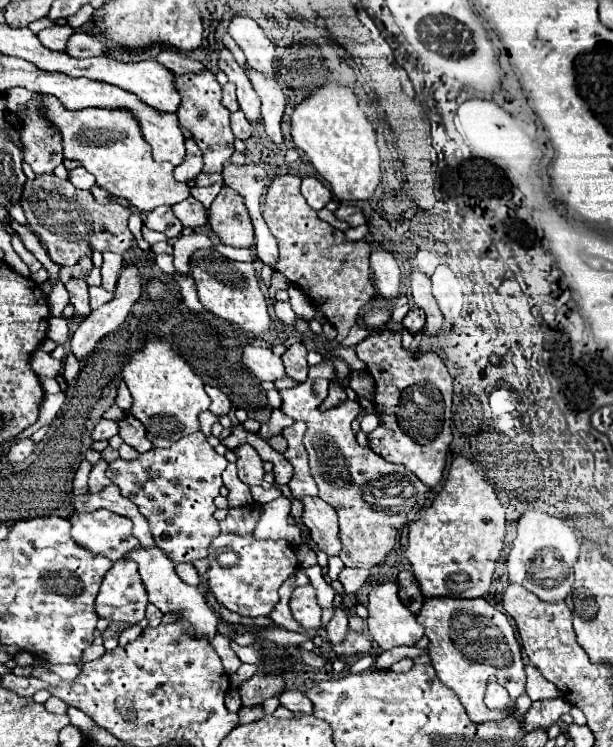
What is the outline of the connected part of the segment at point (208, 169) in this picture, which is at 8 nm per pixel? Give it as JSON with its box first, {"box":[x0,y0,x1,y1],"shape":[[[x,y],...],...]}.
{"box":[174,68,234,174],"shape":[[[208,68],[202,72],[186,72],[186,74],[174,74],[176,90],[182,96],[180,108],[176,110],[176,116],[180,120],[180,126],[188,128],[192,132],[194,142],[202,150],[204,156],[204,174],[222,172],[224,164],[230,162],[230,156],[234,154],[234,134],[230,130],[230,112],[222,106],[222,88],[216,80],[216,74]]]}

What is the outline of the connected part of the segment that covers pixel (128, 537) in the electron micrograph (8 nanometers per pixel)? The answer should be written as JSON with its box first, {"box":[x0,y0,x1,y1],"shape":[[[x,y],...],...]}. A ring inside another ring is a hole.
{"box":[70,510,138,562],"shape":[[[110,510],[76,512],[70,516],[70,522],[70,534],[76,544],[112,562],[138,546],[138,540],[132,536],[132,522]]]}

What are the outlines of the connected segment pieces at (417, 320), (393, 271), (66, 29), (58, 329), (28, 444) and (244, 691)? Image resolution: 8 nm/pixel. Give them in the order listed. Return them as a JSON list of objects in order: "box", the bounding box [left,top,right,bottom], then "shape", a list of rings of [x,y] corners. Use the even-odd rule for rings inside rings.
[{"box":[402,308,424,334],"shape":[[[418,308],[410,310],[410,312],[406,314],[406,318],[404,318],[402,324],[404,324],[404,328],[406,328],[410,334],[422,332],[422,328],[424,328],[424,312],[418,310]]]},{"box":[370,248,400,300],"shape":[[[382,248],[374,250],[370,256],[370,266],[374,270],[374,286],[376,292],[384,300],[394,300],[400,296],[400,266],[394,260],[394,256]]]},{"box":[38,24,74,52],"shape":[[[54,24],[52,28],[46,28],[46,30],[40,30],[38,32],[38,40],[50,48],[50,50],[58,50],[58,52],[64,52],[70,36],[72,36],[74,28],[70,28],[68,24],[60,26],[60,24]]]},{"box":[46,317,69,345],"shape":[[[51,317],[48,321],[46,336],[60,345],[69,342],[68,319]]]},{"box":[6,438,34,464],"shape":[[[24,438],[10,448],[10,452],[6,454],[6,462],[8,464],[20,464],[32,450],[34,450],[34,442],[30,438]]]},{"box":[238,674,284,708],"shape":[[[254,674],[250,680],[246,680],[240,688],[238,694],[242,698],[242,706],[250,708],[250,706],[258,706],[264,700],[278,696],[284,692],[284,678],[282,674]]]}]

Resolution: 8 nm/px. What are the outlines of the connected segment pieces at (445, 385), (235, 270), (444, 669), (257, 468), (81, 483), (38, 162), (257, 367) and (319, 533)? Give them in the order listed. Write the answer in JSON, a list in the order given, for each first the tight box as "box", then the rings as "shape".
[{"box":[356,330,452,488],"shape":[[[390,330],[370,334],[356,346],[356,354],[366,362],[376,382],[380,426],[368,434],[370,448],[388,462],[404,464],[428,488],[436,488],[452,442],[452,378],[444,362],[434,352],[418,358],[408,356],[400,344],[400,334]]]},{"box":[190,250,272,336],"shape":[[[198,250],[190,258],[190,266],[192,266],[192,278],[196,280],[198,286],[198,298],[214,316],[238,324],[242,330],[254,336],[262,336],[264,332],[270,330],[272,318],[268,302],[256,278],[254,262],[236,262],[224,258],[216,250]]]},{"box":[416,598,526,724],"shape":[[[426,598],[416,618],[424,626],[430,640],[428,652],[440,682],[456,692],[468,712],[468,718],[476,724],[482,724],[500,722],[504,716],[510,716],[510,708],[490,710],[484,704],[486,684],[490,678],[496,678],[508,690],[512,700],[526,692],[526,672],[520,644],[514,636],[514,628],[508,616],[496,606],[488,604],[484,598]]]},{"box":[236,444,264,484],"shape":[[[242,444],[236,452],[238,456],[238,478],[244,484],[262,484],[264,478],[264,468],[262,468],[262,458],[258,456],[258,452],[250,446],[250,444]]]},{"box":[72,460,92,496],"shape":[[[84,460],[84,462],[80,464],[80,468],[76,470],[74,490],[72,490],[74,496],[82,496],[82,494],[88,492],[88,474],[90,474],[90,470],[92,470],[92,464],[90,464],[88,460]]]},{"box":[20,102,62,176],"shape":[[[28,102],[24,114],[24,128],[20,132],[20,142],[24,146],[24,160],[32,166],[36,176],[54,172],[62,164],[62,136],[56,128],[40,118],[38,104]]]},{"box":[242,346,286,382],"shape":[[[244,346],[242,348],[242,362],[258,380],[274,382],[276,378],[286,376],[280,356],[274,356],[272,350],[268,350],[268,348]]]},{"box":[302,498,340,556],"shape":[[[304,498],[302,522],[310,530],[310,538],[316,546],[328,556],[340,554],[340,536],[338,536],[338,516],[336,510],[320,498]]]}]

